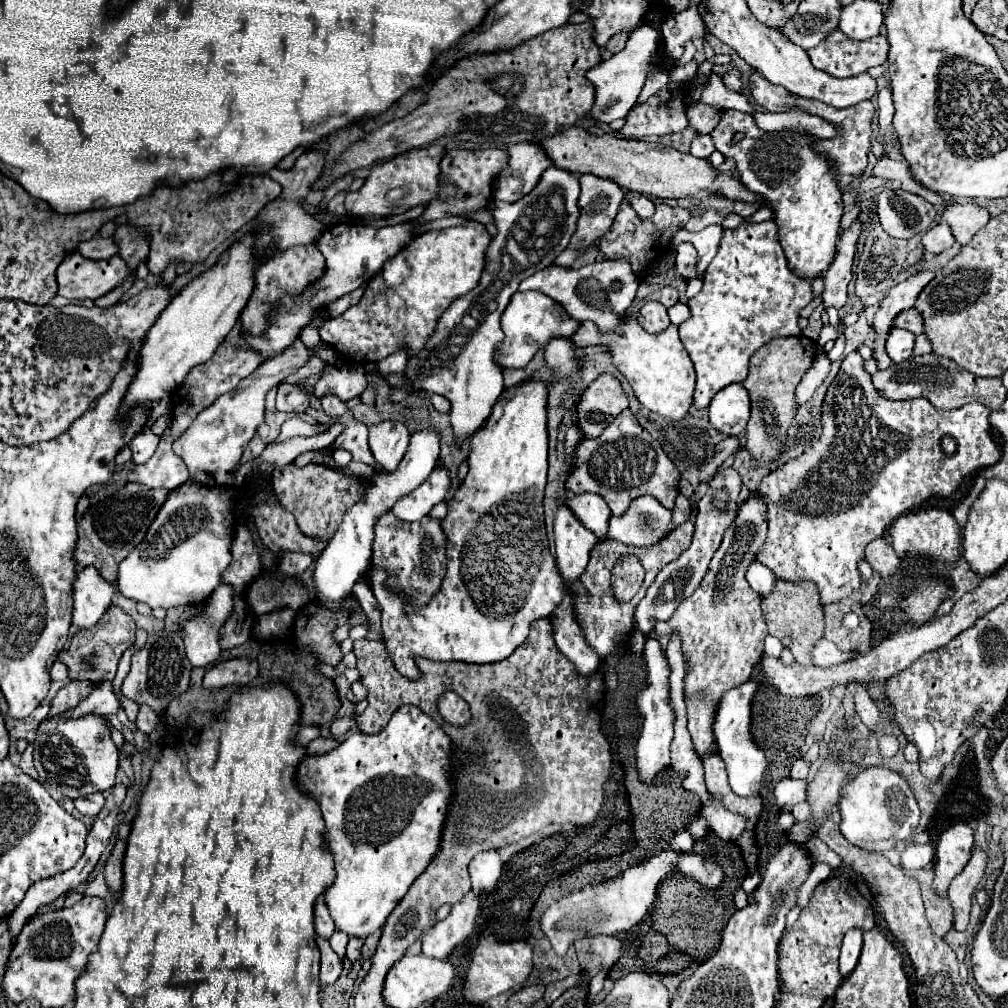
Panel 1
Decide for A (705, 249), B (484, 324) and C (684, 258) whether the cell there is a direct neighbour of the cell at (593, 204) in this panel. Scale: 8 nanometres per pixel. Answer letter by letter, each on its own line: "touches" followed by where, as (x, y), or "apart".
A: apart
B: touches (575, 221)
C: apart

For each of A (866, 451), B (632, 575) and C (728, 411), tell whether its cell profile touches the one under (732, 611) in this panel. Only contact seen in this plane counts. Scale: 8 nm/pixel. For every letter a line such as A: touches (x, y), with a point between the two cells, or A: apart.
A: touches (767, 521)
B: apart
C: apart

